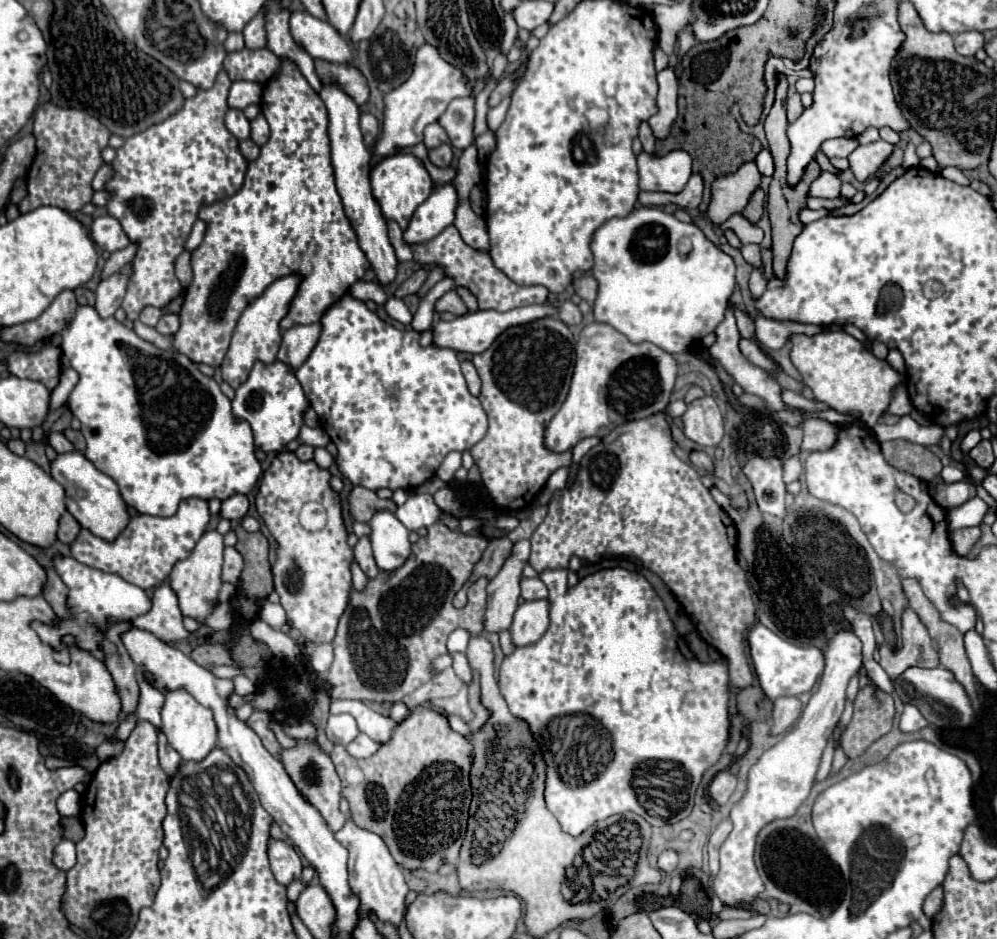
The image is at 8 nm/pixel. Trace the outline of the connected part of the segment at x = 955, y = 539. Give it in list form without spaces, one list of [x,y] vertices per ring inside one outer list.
[[[973,526],[973,528],[963,528],[963,530],[955,530],[949,534],[951,542],[953,542],[953,548],[957,554],[961,556],[967,556],[973,546],[979,542],[981,538],[981,528],[979,526]]]

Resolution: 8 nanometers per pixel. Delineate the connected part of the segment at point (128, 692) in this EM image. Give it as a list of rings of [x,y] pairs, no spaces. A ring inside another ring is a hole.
[[[113,622],[113,626],[109,626],[109,630],[105,630],[105,642],[101,642],[101,646],[105,646],[105,666],[117,684],[123,712],[127,716],[133,714],[139,704],[139,684],[137,684],[137,676],[135,676],[137,666],[133,664],[133,660],[129,658],[127,650],[123,648],[123,644],[119,640],[119,634],[129,628],[131,628],[131,624],[127,624],[127,622]]]

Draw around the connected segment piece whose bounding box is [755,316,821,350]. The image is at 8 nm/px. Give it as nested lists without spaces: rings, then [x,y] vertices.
[[[759,316],[755,320],[755,338],[761,346],[771,348],[771,350],[779,350],[785,340],[789,338],[789,334],[793,332],[801,332],[801,334],[817,334],[821,332],[819,326],[813,324],[799,324],[799,322],[777,322],[771,318],[763,318]]]

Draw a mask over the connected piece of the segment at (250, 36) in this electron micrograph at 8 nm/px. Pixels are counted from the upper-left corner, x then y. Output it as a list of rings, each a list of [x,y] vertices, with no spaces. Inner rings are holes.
[[[265,6],[245,26],[243,36],[245,36],[245,46],[247,48],[263,48],[267,44],[267,34],[265,34]]]

